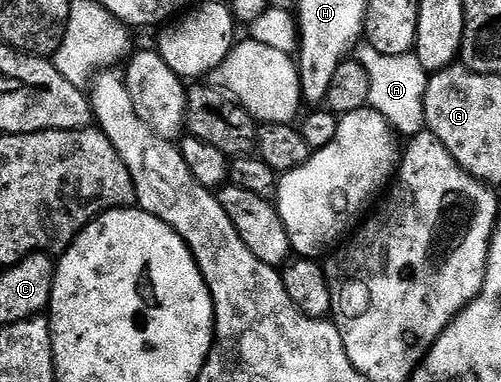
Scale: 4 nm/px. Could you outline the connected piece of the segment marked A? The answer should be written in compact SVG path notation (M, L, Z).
M370 46L370 55L363 65L369 75L369 108L377 110L401 136L411 137L423 131L423 97L429 74L417 56L413 52L390 56Z

